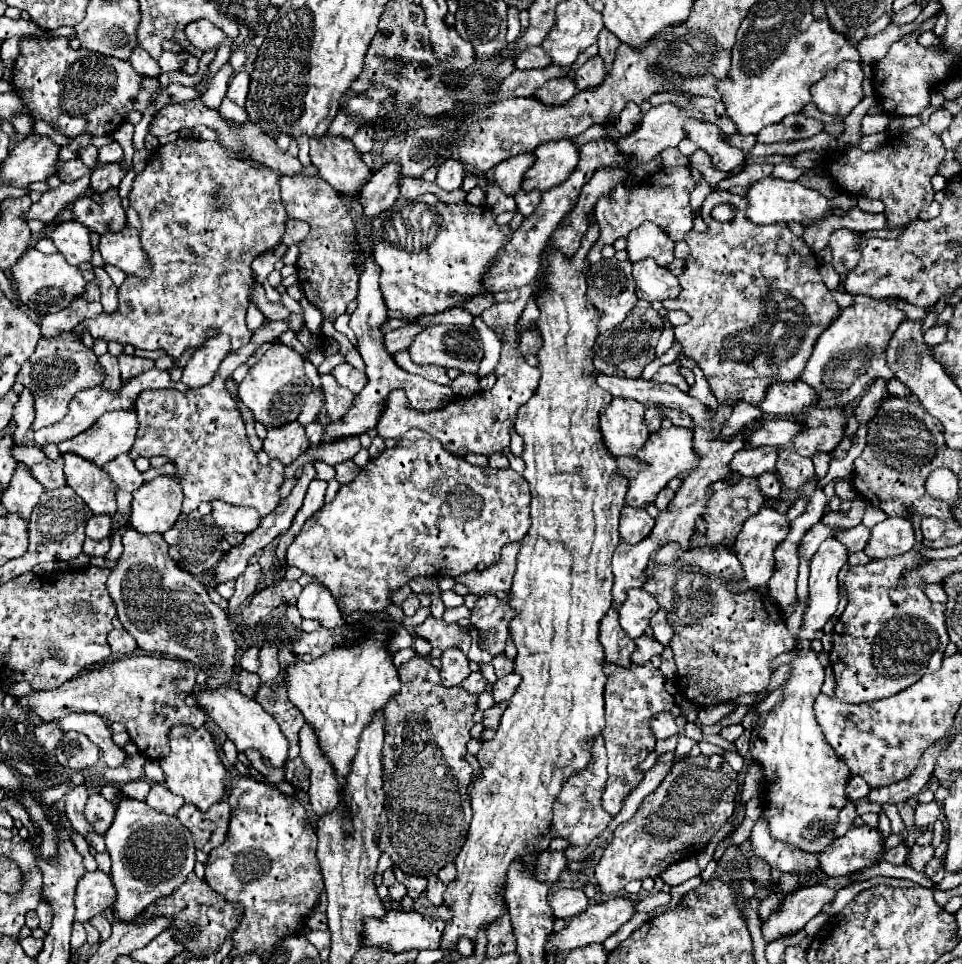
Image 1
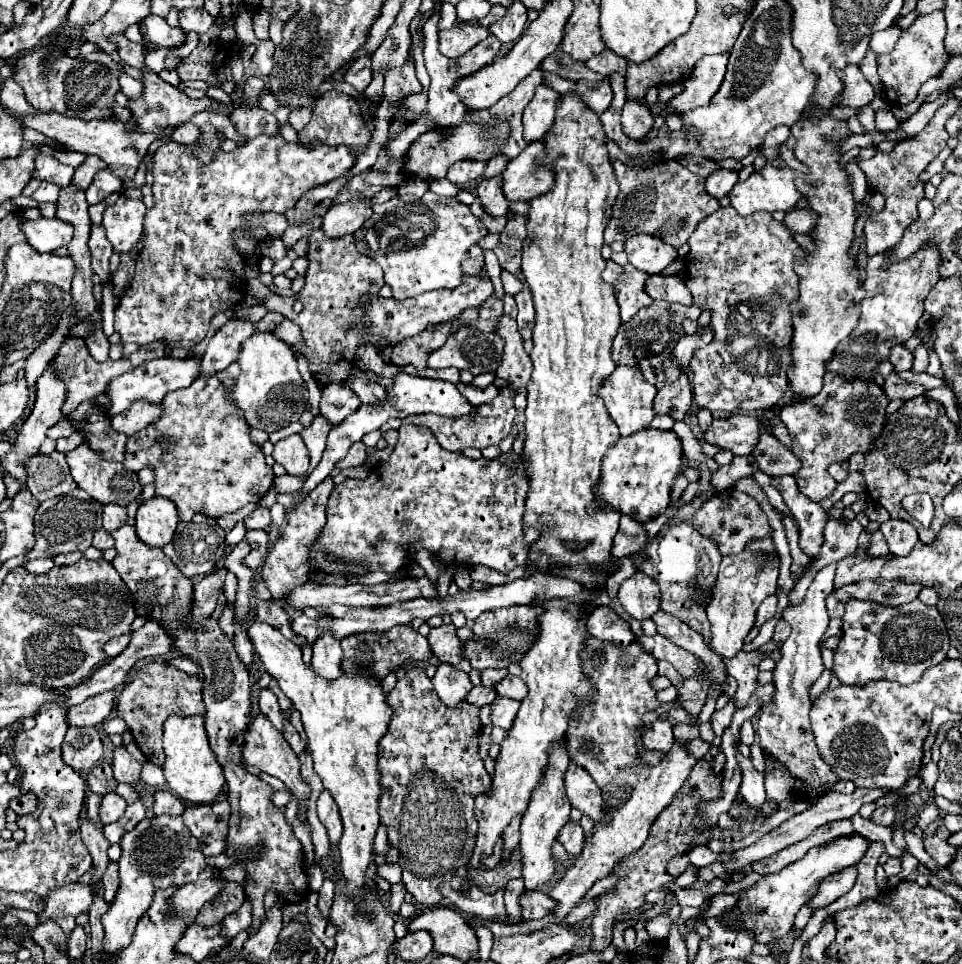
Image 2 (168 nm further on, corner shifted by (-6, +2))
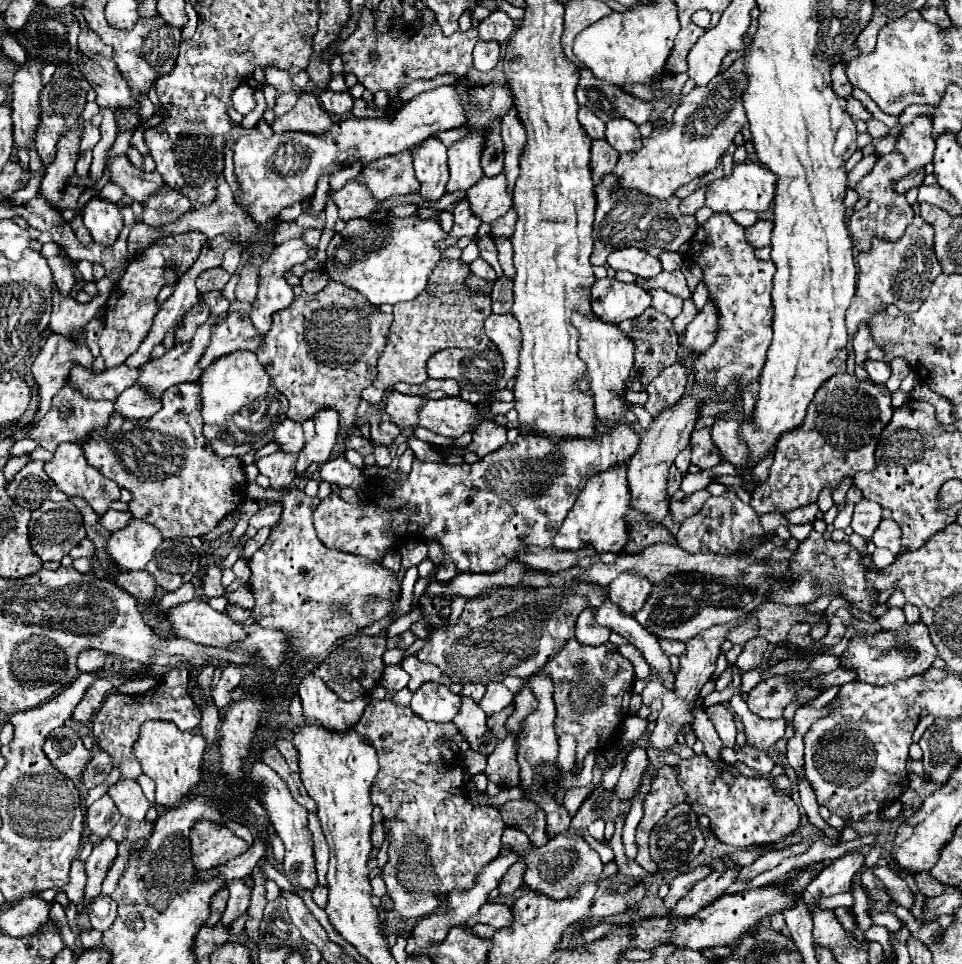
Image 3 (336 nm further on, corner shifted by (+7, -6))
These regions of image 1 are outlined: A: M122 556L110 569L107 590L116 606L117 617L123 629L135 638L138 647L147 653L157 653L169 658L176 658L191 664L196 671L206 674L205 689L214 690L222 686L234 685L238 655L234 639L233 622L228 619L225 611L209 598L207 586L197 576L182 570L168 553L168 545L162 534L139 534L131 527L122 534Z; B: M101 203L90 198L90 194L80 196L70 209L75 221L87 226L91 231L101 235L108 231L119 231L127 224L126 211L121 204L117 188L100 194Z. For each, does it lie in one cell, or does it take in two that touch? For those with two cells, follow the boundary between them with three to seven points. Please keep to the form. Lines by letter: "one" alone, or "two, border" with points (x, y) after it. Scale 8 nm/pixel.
A: one
B: one

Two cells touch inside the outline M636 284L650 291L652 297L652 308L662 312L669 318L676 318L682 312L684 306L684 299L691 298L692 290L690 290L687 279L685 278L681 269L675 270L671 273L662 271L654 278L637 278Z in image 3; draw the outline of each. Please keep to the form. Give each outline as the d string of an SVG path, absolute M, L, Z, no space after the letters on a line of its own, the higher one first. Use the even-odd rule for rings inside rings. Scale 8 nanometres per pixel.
M681 269L671 273L662 271L654 278L637 278L636 284L648 291L662 289L684 299L691 298L693 292L690 290L687 279Z
M662 289L650 291L652 297L652 308L662 312L669 318L676 318L682 312L684 306L684 298L670 294Z

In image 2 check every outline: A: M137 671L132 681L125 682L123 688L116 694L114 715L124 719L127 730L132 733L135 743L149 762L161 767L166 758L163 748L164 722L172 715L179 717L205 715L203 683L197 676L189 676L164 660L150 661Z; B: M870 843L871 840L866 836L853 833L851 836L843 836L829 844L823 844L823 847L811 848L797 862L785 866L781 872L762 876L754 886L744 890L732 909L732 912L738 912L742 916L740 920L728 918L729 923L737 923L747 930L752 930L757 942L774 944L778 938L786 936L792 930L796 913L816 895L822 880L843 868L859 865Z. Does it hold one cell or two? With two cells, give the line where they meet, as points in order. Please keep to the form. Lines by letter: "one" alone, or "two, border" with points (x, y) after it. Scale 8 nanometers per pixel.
A: one
B: one

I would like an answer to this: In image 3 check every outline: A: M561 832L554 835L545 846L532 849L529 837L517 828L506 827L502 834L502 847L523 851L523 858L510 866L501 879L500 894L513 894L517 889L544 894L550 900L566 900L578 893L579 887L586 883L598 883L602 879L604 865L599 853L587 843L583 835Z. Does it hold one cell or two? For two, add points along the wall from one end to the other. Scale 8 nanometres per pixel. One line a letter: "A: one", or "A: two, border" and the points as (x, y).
A: two, border (522, 858), (526, 864), (523, 875), (524, 887)

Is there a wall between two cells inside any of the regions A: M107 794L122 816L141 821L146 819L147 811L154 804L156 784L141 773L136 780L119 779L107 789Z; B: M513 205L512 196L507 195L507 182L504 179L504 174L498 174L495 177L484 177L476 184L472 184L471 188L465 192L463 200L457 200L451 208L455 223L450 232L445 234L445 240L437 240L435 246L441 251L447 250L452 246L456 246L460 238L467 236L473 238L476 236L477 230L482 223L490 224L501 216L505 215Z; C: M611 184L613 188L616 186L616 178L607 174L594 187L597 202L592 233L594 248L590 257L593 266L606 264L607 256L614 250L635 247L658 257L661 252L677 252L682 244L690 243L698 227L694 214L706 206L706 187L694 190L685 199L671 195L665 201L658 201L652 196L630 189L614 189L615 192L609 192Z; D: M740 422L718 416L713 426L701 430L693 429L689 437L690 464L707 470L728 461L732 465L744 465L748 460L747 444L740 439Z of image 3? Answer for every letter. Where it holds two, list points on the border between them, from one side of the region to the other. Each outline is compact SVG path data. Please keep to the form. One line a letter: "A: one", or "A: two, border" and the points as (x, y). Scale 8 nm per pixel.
A: two, border (136, 780), (142, 793), (153, 803)
B: two, border (464, 198), (470, 211), (482, 222)
C: two, border (682, 199), (677, 207), (684, 214), (693, 216)
D: two, border (711, 427), (709, 430), (710, 440), (723, 459)

